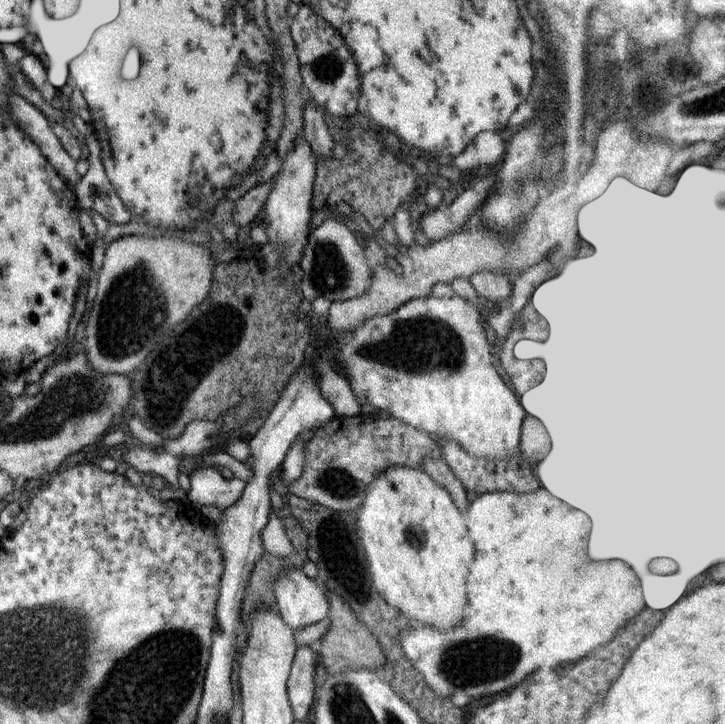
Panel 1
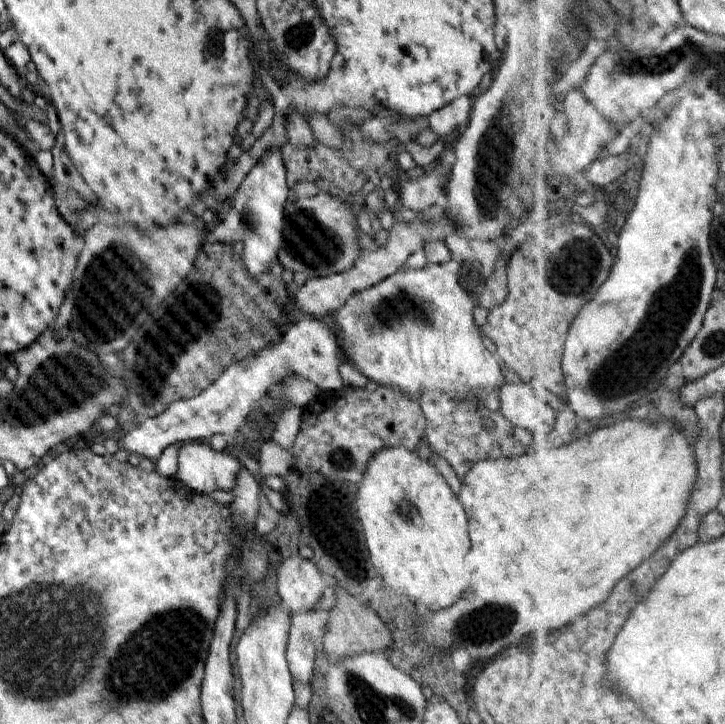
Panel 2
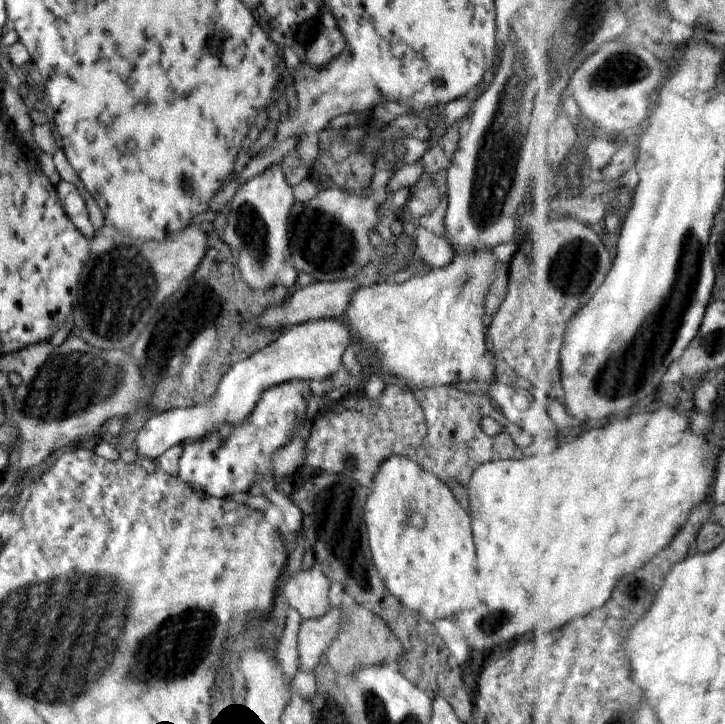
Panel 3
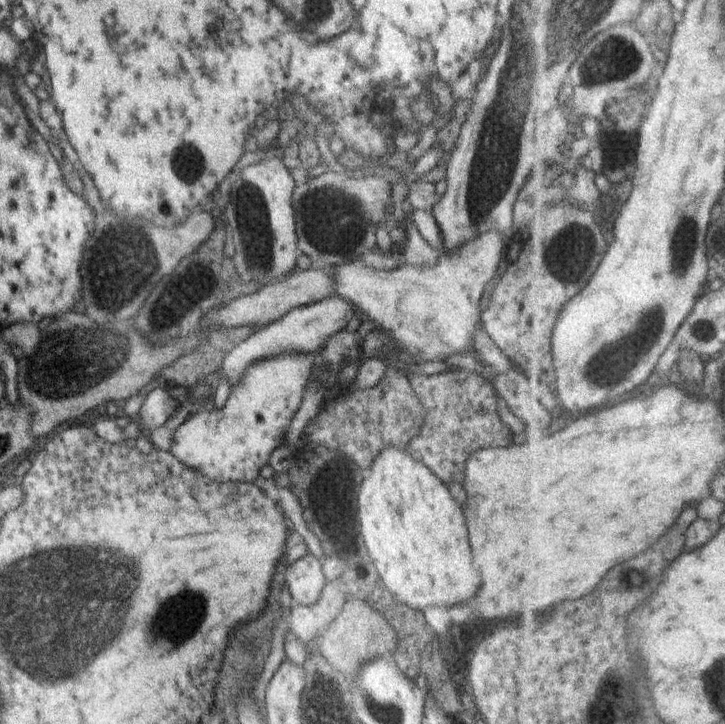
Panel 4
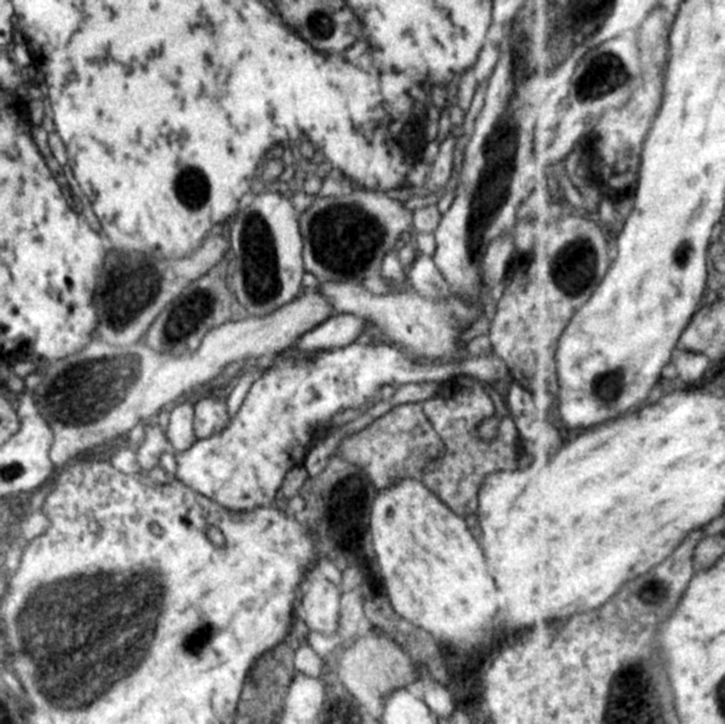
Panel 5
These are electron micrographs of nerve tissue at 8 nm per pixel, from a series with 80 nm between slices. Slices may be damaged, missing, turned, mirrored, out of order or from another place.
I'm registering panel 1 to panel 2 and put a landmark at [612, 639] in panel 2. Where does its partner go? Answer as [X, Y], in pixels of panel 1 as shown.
[617, 682]

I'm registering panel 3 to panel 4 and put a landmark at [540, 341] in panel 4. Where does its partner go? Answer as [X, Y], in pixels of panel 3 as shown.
[546, 356]

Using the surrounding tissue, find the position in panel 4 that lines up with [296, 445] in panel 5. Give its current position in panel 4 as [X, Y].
[288, 424]

